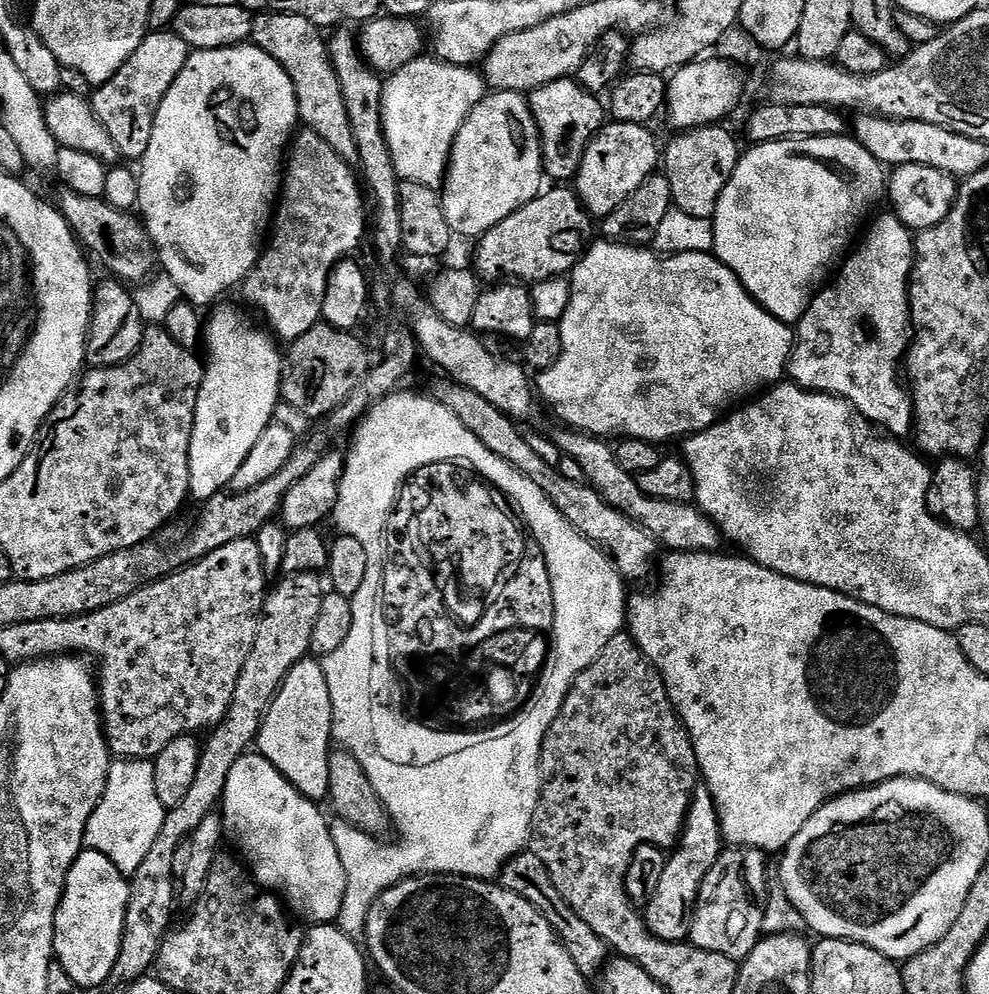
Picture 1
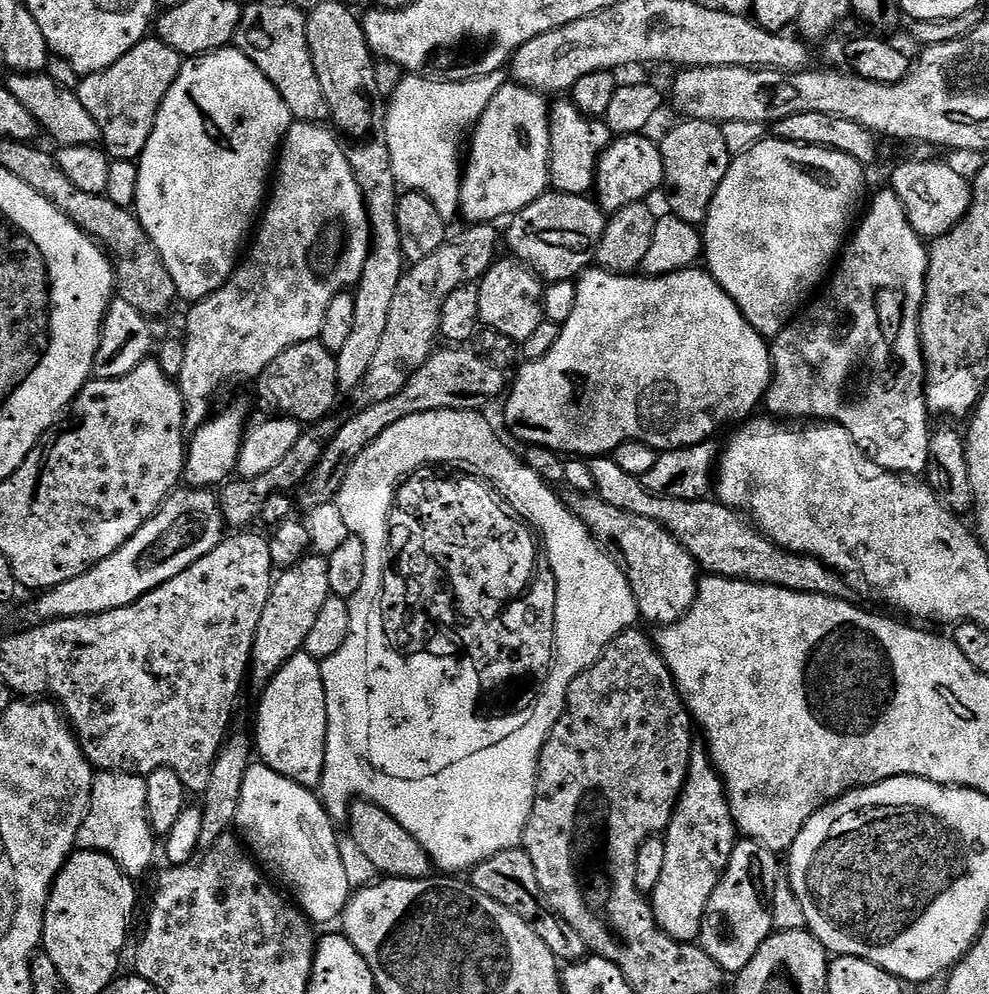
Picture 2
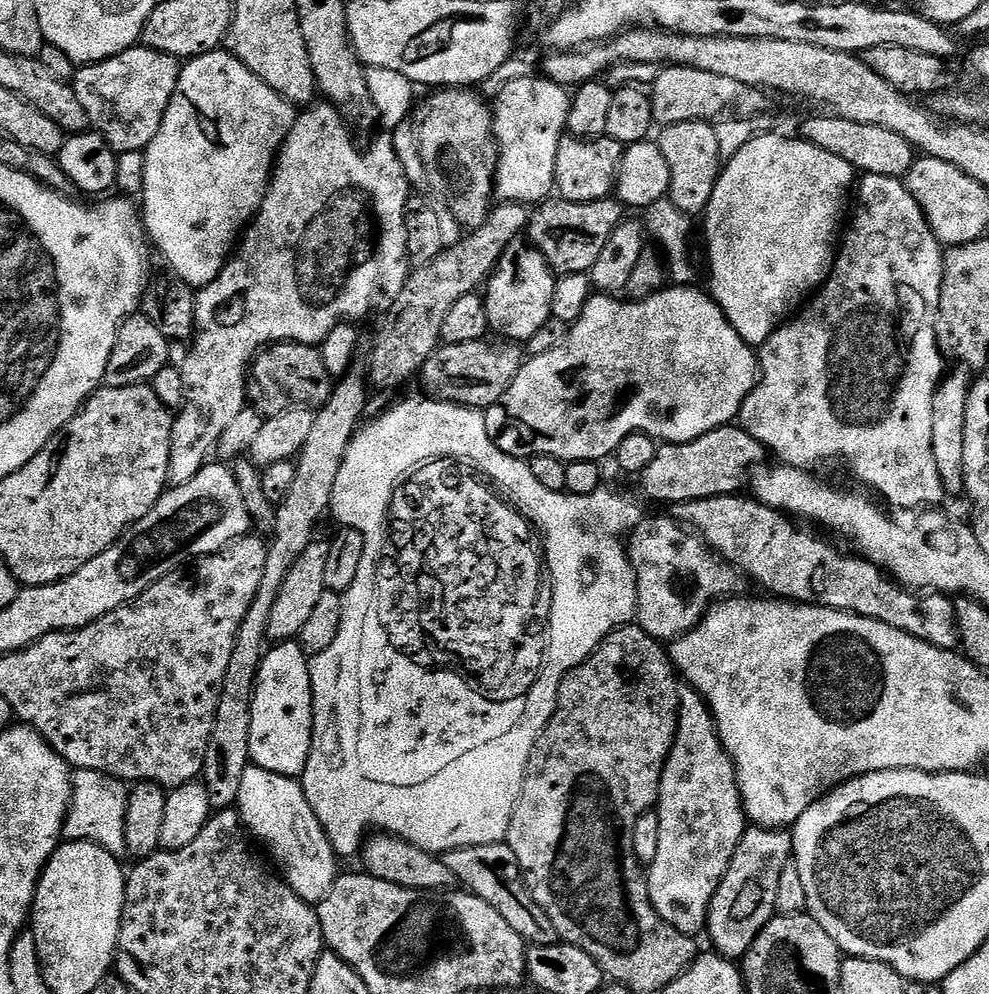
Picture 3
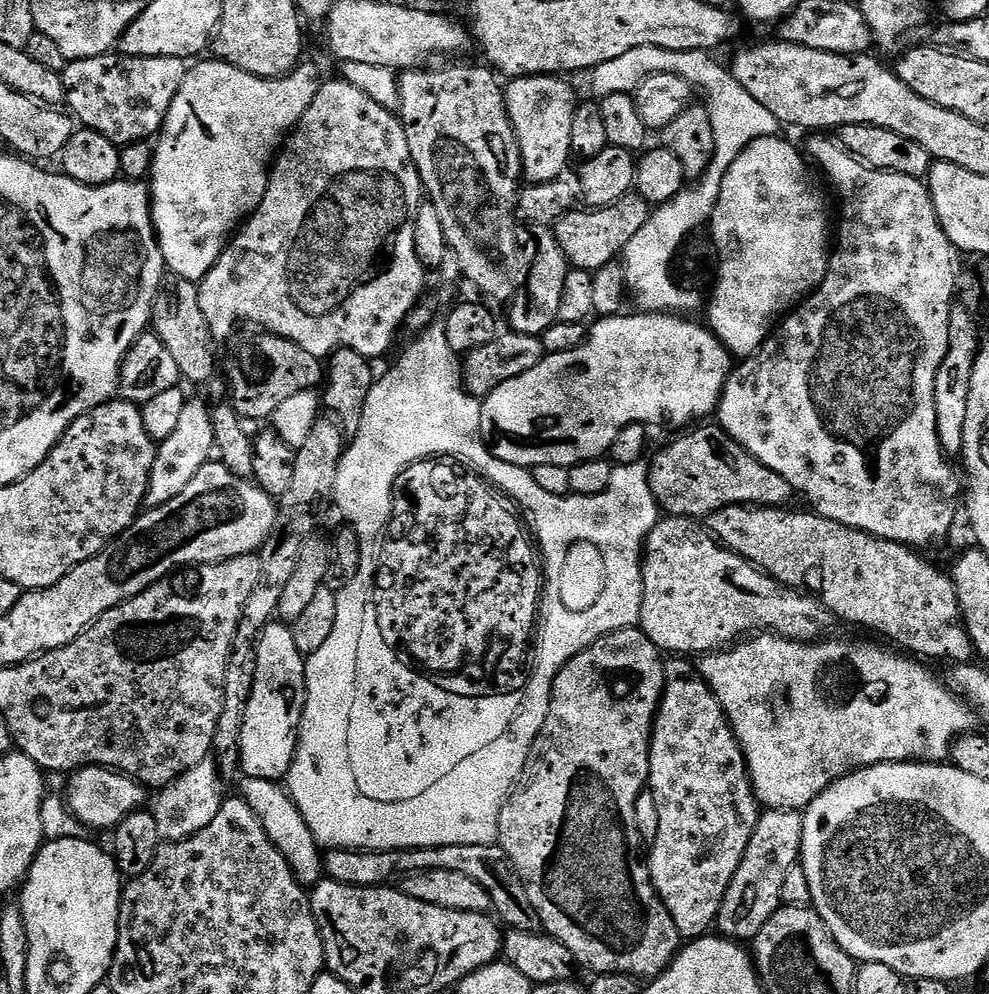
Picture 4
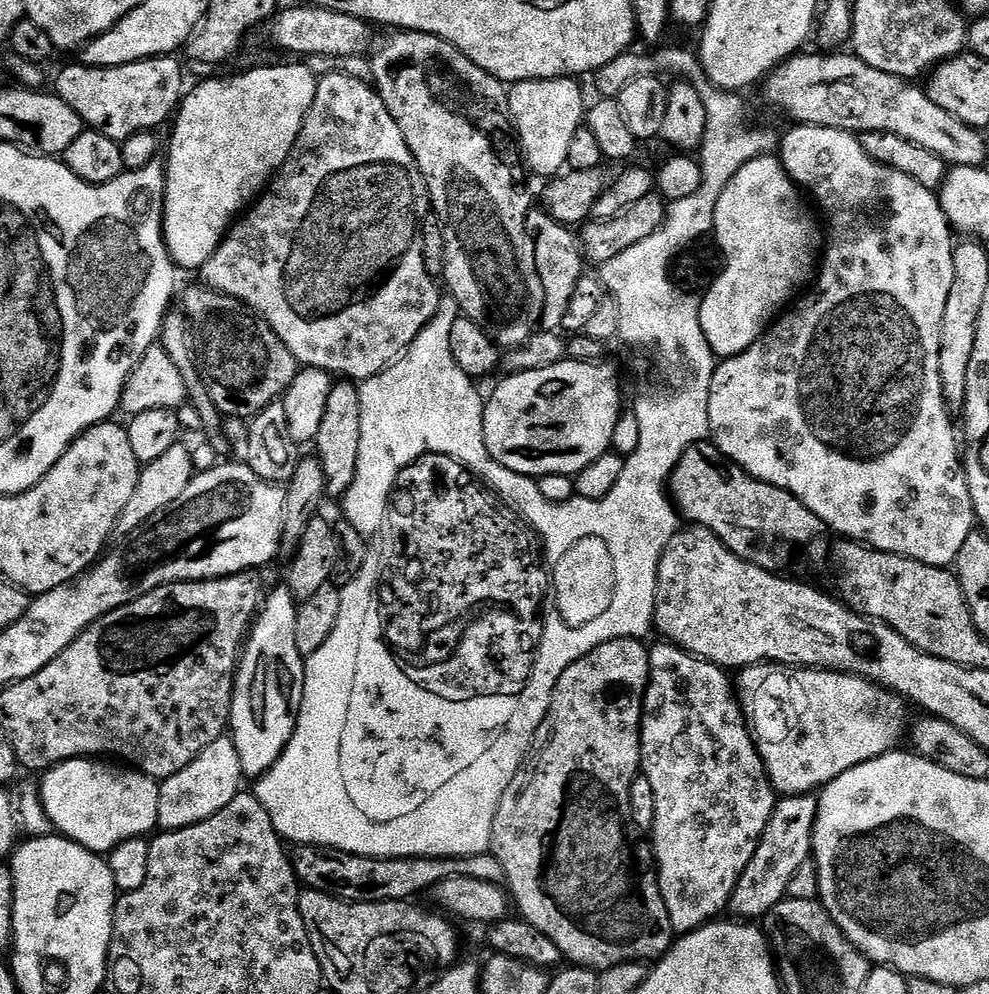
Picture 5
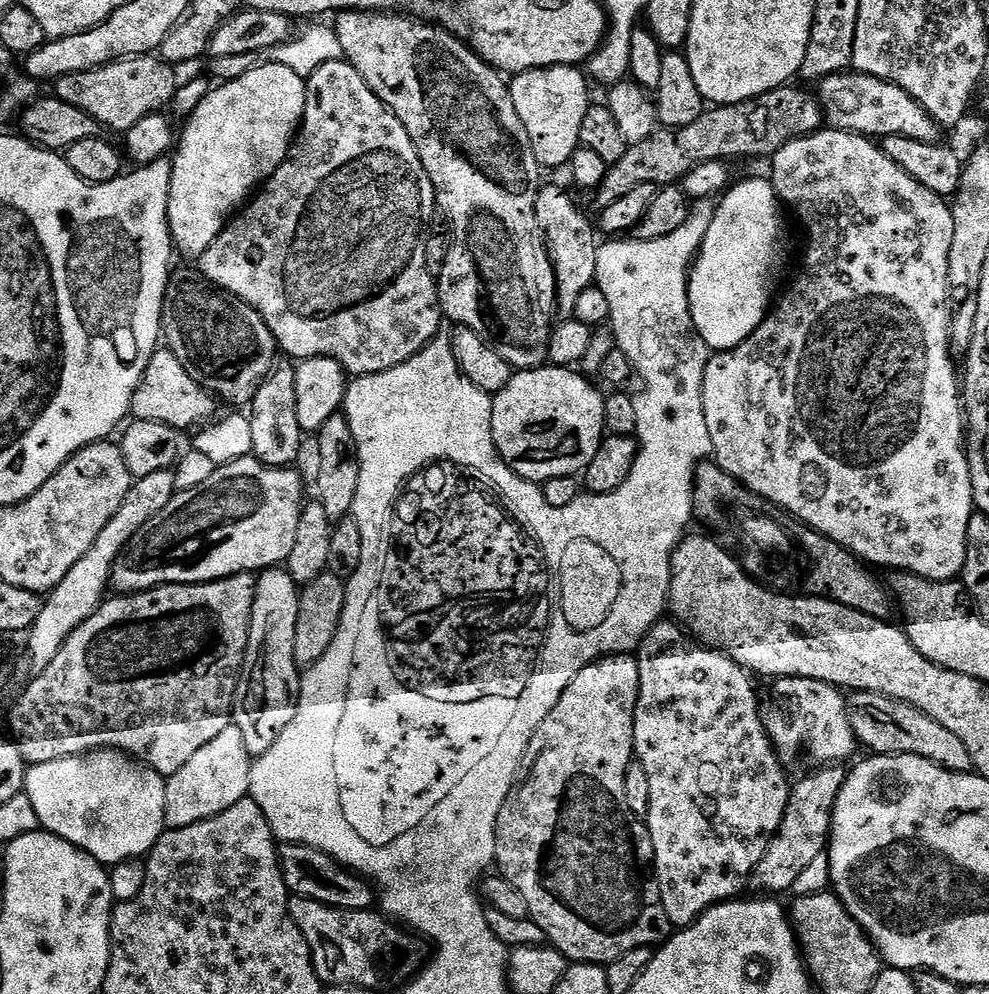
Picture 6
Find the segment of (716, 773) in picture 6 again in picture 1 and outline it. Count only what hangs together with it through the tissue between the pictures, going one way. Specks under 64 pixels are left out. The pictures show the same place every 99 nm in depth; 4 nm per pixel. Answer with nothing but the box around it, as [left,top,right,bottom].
[642,787,726,944]

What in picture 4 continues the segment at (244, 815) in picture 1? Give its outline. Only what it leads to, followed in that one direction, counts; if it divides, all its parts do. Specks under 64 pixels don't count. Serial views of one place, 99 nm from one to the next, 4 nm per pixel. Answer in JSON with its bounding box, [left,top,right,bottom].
[242,779,322,885]

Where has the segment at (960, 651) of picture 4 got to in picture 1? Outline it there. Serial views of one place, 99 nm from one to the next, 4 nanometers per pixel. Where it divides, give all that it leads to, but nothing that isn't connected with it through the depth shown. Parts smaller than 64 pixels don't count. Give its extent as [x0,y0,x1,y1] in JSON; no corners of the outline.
[554,430,722,552]

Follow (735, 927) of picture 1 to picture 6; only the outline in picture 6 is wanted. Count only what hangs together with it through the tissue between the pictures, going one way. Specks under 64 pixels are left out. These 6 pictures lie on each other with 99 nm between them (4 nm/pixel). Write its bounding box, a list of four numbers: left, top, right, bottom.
[751,763,848,893]

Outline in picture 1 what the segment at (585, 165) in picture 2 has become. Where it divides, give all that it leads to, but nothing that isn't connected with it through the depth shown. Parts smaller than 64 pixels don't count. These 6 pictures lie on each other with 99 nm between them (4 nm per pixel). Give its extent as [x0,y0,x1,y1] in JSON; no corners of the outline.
[527,78,606,182]

